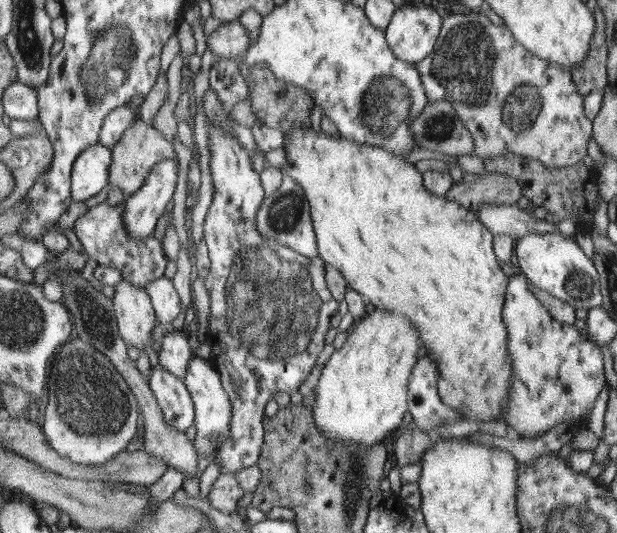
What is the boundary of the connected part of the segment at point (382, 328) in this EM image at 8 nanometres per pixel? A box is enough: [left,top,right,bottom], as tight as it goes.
[312,308,421,444]

